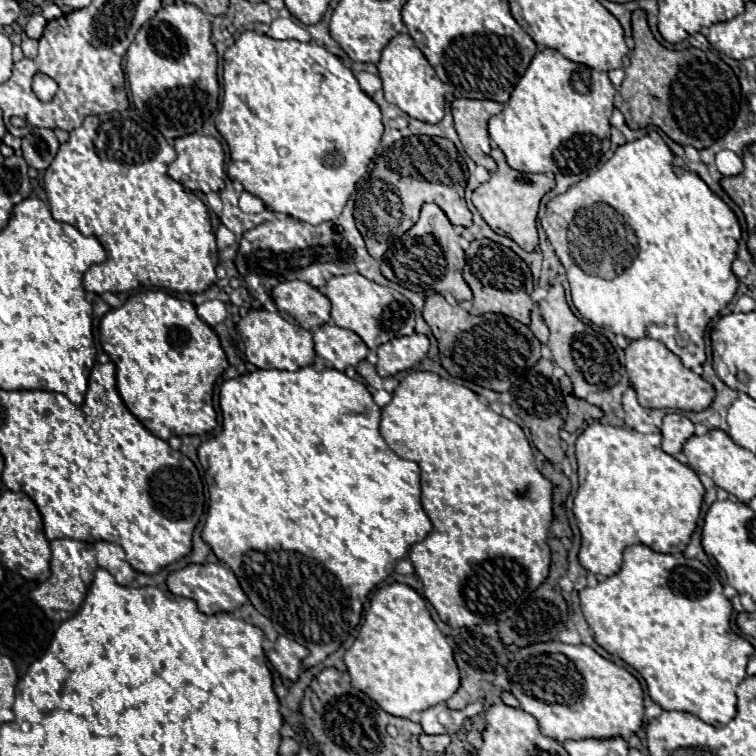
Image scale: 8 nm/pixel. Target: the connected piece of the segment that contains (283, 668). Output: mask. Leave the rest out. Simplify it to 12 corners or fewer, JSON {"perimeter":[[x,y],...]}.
{"perimeter":[[278,637],[268,661],[286,679],[296,681],[308,649]]}

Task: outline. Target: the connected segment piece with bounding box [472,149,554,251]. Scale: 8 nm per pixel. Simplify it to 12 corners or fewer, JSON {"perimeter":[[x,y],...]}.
{"perimeter":[[498,169],[472,193],[496,233],[524,251],[538,247],[536,215],[554,187],[548,175]]}

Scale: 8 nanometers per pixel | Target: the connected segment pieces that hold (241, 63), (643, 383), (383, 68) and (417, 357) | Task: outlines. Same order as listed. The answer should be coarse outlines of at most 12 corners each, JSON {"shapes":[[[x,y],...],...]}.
{"shapes":[[[244,31],[228,177],[320,225],[369,173],[380,107],[322,45]],[[632,341],[624,367],[642,407],[699,412],[714,387],[664,343]],[[408,33],[384,47],[386,101],[428,123],[444,117],[444,83]],[[426,335],[398,337],[378,347],[376,371],[396,375],[428,353]]]}

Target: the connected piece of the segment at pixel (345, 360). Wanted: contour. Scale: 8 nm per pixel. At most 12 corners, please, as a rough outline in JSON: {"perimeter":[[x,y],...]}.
{"perimeter":[[324,323],[314,331],[318,359],[344,371],[366,359],[366,343]]}

